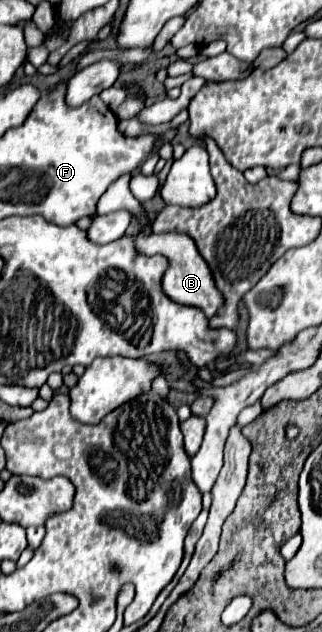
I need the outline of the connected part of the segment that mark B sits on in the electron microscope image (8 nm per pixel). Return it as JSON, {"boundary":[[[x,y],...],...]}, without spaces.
{"boundary":[[[163,233],[150,235],[137,235],[137,249],[145,255],[153,255],[153,253],[161,253],[167,259],[171,259],[169,265],[169,273],[163,277],[163,291],[165,295],[169,295],[173,301],[181,303],[181,305],[195,305],[199,309],[203,309],[203,313],[211,319],[219,307],[225,303],[223,293],[217,289],[215,281],[213,281],[213,273],[207,267],[205,259],[199,255],[193,239],[189,239],[189,235],[185,233]]]}

